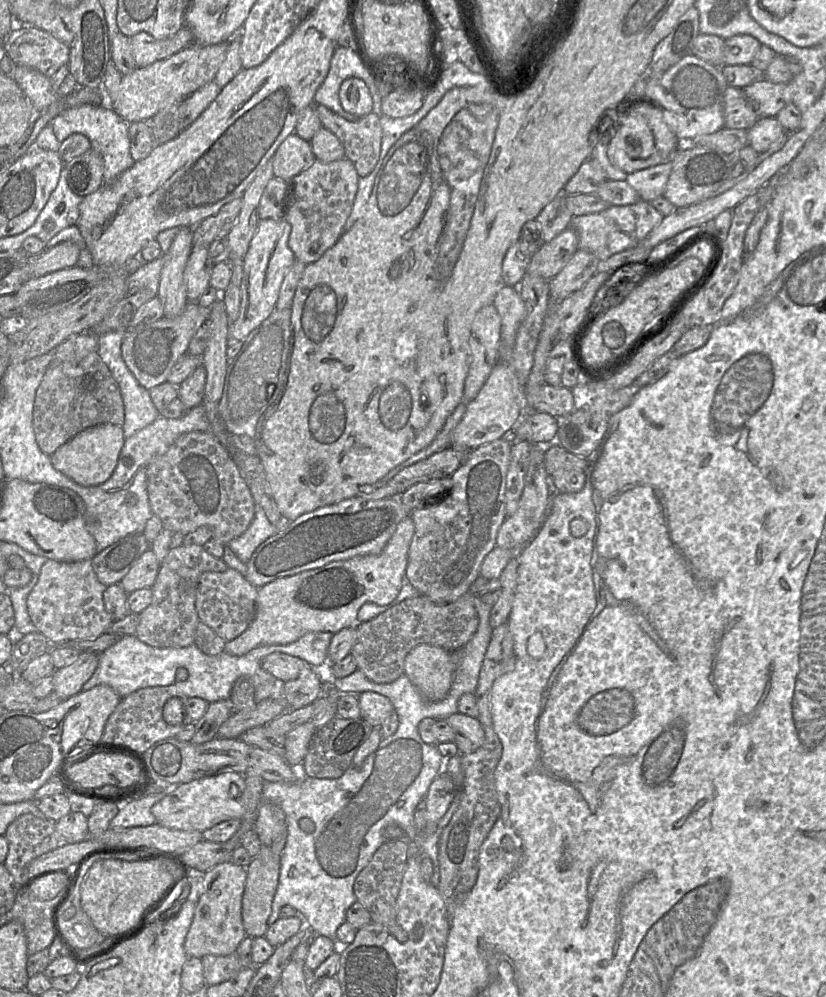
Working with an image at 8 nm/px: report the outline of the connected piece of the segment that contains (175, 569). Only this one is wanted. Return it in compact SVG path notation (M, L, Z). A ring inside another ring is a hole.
M180 545L170 549L151 587L152 601L139 615L136 637L155 648L187 647L194 644L200 621L195 605L199 578L204 572L224 572L227 568L222 559L212 556L201 545Z

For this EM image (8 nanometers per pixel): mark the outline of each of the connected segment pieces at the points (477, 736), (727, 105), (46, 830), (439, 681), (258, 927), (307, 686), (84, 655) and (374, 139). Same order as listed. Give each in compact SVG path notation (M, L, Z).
M456 712L445 720L453 729L459 754L472 753L483 745L485 734L477 718Z
M728 86L724 93L724 128L749 130L759 119L753 102L741 88Z
M23 814L16 818L8 826L4 836L8 842L4 866L13 877L16 887L23 887L27 883L25 867L31 861L62 844L55 822L32 814Z
M420 644L407 654L404 674L429 703L443 700L451 687L456 670L455 651Z
M261 844L259 853L252 859L247 869L247 879L242 898L242 920L246 935L252 938L263 937L268 929L272 901L278 886L280 855Z
M308 666L298 678L283 683L283 699L289 709L299 709L315 701L322 694L321 674Z
M81 652L71 665L55 669L52 674L54 693L68 699L82 691L83 685L92 677L99 664L99 653Z
M314 105L322 126L331 131L344 147L359 177L369 175L377 165L382 144L380 115L371 112L357 121L349 121L324 105Z

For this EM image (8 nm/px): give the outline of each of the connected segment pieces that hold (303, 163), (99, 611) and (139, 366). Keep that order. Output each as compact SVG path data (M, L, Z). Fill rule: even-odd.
M292 133L280 144L272 158L273 175L288 182L314 161L310 142Z
M47 559L27 597L27 610L33 625L53 644L95 639L106 633L114 622L103 601L106 588L107 586L98 580L91 560Z
M187 302L183 312L175 318L166 318L163 316L158 320L147 321L136 327L128 328L123 337L122 357L128 369L141 386L149 391L151 388L167 380L179 357L186 354L188 345L195 332L207 321L209 311L210 308L204 308L198 302Z

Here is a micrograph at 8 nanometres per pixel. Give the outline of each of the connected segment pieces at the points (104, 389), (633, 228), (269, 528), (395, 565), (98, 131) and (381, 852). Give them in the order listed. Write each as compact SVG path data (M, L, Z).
M98 351L77 364L53 363L39 384L33 408L33 430L39 448L51 456L80 432L101 424L122 426L125 413L119 386Z
M640 200L631 205L610 205L592 214L573 216L569 228L578 236L578 249L592 254L597 260L636 247L663 220L664 216L650 202Z
M255 504L254 518L247 530L231 540L227 546L244 563L247 563L259 545L276 533L264 510Z
M408 515L397 525L387 545L377 555L331 562L278 578L258 588L254 620L241 635L225 644L224 652L241 656L261 645L292 643L309 632L335 634L358 623L358 610L364 603L390 604L399 594L406 576L408 551L414 532L414 522Z
M99 105L67 107L56 115L50 123L53 133L59 142L64 141L69 135L74 133L82 134L89 139L92 148L97 150L102 158L105 184L114 181L134 163L130 154L129 123L122 120L112 108Z
M391 840L383 843L373 854L368 865L358 874L353 890L371 916L371 922L382 924L401 943L407 941L407 933L396 922L396 900L407 868L409 842Z

